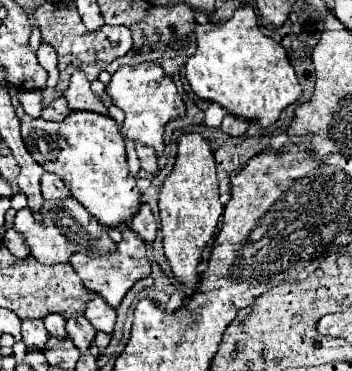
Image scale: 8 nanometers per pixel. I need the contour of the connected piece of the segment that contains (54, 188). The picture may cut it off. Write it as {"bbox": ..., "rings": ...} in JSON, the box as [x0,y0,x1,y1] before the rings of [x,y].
{"bbox":[41,172,71,200],"rings":[[[45,172],[41,178],[41,192],[45,200],[61,200],[61,198],[69,198],[71,192],[67,190],[67,186],[63,184],[63,180],[51,172]]]}

